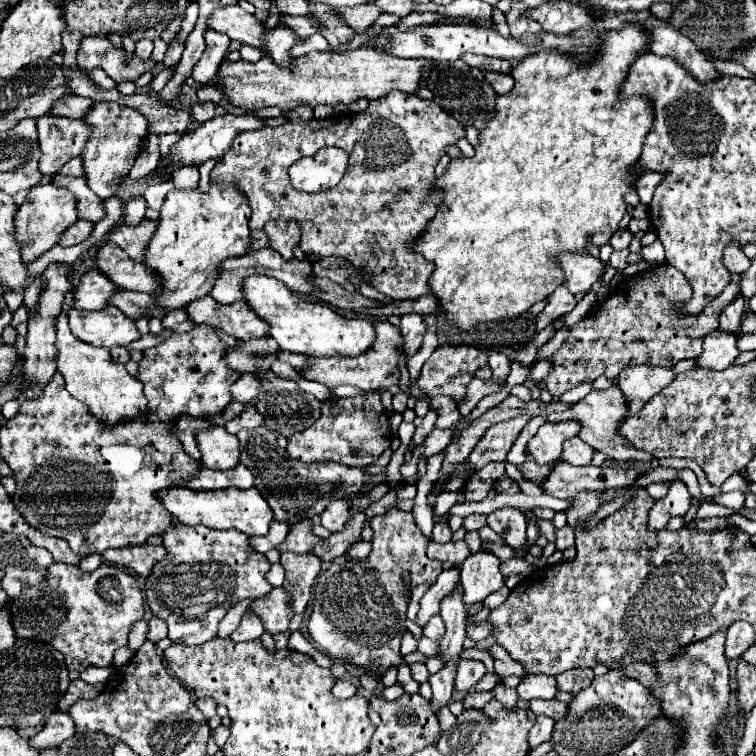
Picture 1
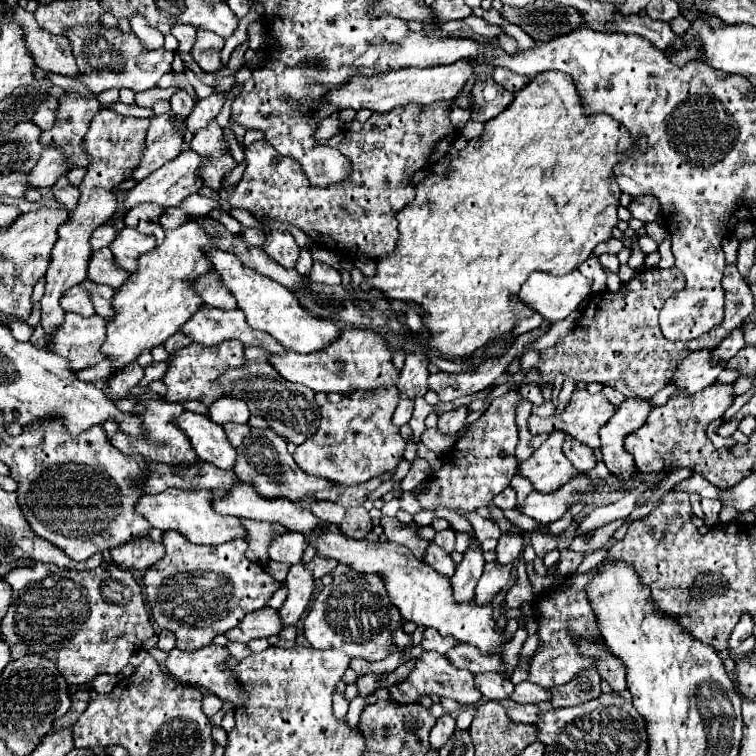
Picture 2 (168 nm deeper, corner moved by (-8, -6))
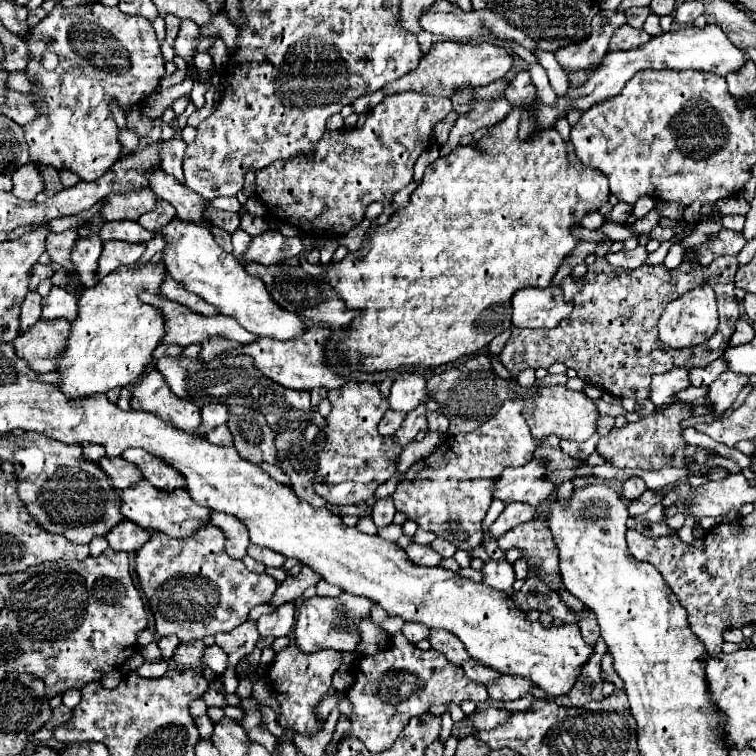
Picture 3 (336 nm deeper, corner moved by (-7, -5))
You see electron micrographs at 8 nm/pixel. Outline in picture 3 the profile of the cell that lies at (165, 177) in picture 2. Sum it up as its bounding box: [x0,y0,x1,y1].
[100,187,156,221]

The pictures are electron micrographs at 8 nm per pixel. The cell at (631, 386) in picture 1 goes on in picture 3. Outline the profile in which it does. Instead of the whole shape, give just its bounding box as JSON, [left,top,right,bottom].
[622,477,646,501]

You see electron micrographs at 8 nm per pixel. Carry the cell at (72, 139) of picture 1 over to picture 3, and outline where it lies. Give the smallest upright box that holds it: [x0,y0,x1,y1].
[12,163,44,201]

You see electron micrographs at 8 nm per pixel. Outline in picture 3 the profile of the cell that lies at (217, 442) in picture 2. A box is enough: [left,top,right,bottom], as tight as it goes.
[130,369,200,433]

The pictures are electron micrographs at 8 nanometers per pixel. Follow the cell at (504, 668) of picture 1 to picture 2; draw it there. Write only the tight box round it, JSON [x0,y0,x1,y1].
[447,644,503,674]

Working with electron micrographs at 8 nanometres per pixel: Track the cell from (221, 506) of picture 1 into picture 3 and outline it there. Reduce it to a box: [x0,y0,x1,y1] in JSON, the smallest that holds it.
[118,481,210,539]

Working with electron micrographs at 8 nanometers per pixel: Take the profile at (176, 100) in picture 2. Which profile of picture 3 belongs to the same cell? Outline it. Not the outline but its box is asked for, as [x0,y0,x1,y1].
[158,129,187,183]

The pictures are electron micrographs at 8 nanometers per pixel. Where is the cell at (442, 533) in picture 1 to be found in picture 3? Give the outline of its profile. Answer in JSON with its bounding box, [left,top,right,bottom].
[430,539,456,557]

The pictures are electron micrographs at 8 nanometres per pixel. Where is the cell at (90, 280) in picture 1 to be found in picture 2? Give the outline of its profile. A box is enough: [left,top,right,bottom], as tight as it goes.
[61,284,95,316]

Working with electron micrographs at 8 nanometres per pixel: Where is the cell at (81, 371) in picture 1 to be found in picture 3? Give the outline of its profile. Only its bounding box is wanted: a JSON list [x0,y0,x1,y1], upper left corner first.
[122,449,186,491]

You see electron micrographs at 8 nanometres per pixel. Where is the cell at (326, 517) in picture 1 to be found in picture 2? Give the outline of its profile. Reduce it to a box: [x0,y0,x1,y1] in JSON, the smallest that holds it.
[311,504,345,526]

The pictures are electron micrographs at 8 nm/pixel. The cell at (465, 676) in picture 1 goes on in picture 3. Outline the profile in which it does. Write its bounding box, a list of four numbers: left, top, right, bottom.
[342,633,488,753]

